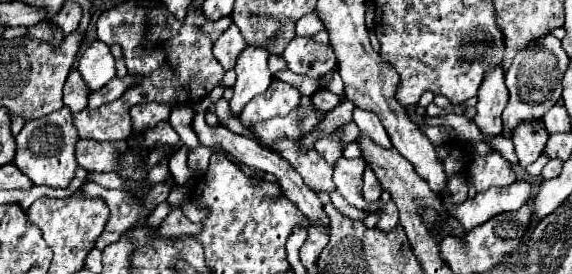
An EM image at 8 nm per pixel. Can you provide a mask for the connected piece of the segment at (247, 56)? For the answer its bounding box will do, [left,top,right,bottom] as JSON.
[230,46,272,116]

